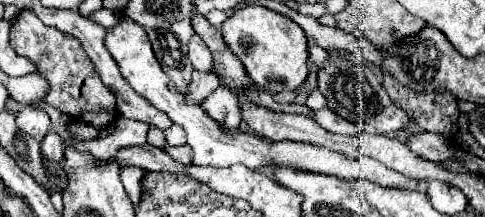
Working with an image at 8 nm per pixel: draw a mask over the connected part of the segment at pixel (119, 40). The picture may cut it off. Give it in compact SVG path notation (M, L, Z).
M121 16L119 22L111 28L107 28L105 36L105 48L117 62L121 76L131 84L131 88L147 98L157 110L163 110L175 124L183 126L187 132L187 144L193 148L193 162L199 166L215 166L215 168L227 168L233 164L243 164L247 168L263 168L263 166L285 166L295 168L301 172L313 172L313 174L331 174L345 180L363 178L369 182L375 182L383 188L399 188L399 190L419 190L419 182L409 176L399 176L399 172L387 168L379 160L373 158L349 158L339 152L333 152L323 146L313 146L305 142L293 142L293 140L281 140L281 142L269 142L263 138L257 138L253 134L225 134L219 130L219 124L205 116L201 106L191 106L185 102L185 98L171 86L171 80L161 70L157 58L153 56L151 42L147 38L147 32L135 24L129 16Z

